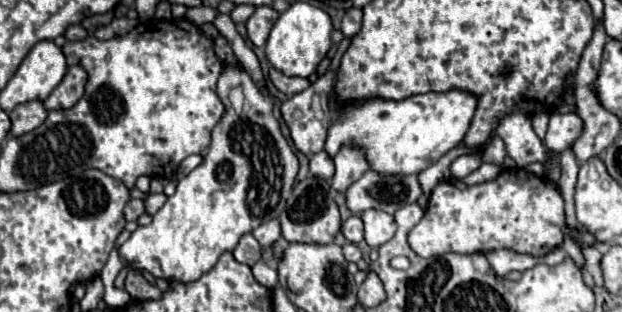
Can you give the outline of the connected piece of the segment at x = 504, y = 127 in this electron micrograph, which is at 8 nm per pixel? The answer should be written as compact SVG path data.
M514 114L506 116L496 128L496 136L500 136L508 148L508 156L516 162L518 168L524 168L532 162L540 162L548 168L548 180L560 180L560 154L548 154L544 142L532 130L532 122L528 114Z

